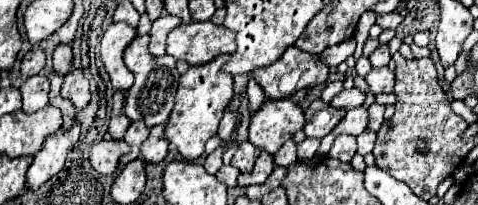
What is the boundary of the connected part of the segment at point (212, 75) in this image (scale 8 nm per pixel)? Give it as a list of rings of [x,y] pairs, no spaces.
[[[223,54],[207,64],[191,66],[179,80],[175,108],[169,116],[169,122],[165,124],[165,138],[167,142],[175,144],[179,154],[189,162],[197,160],[205,152],[205,142],[217,134],[225,106],[233,98],[233,76],[221,70],[227,60],[229,56]]]

